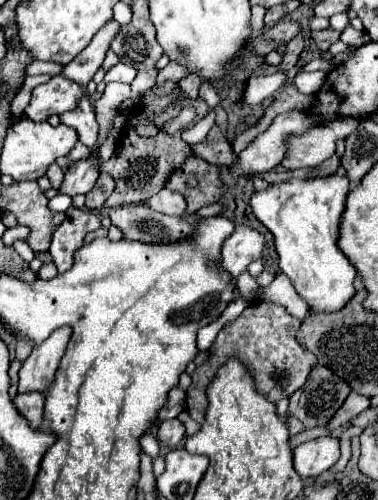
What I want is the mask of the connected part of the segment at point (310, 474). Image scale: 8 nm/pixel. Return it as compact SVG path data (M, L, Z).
M324 436L302 442L294 448L294 468L300 476L316 480L324 470L332 468L340 458L340 442Z

